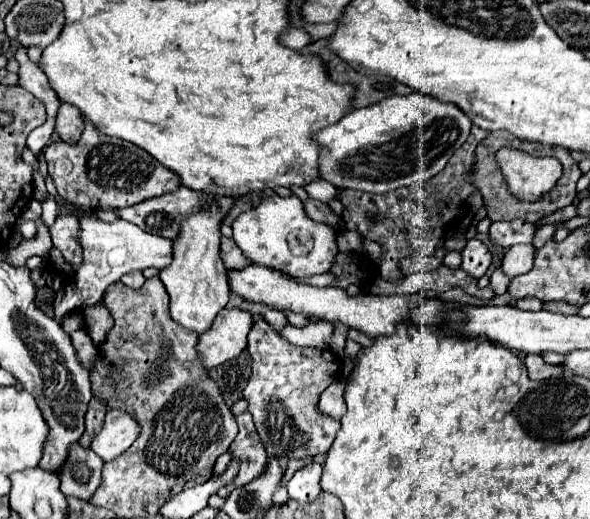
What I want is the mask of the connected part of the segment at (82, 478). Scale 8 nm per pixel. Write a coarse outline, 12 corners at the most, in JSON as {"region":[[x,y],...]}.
{"region":[[71,445],[59,473],[63,495],[91,499],[103,461]]}

